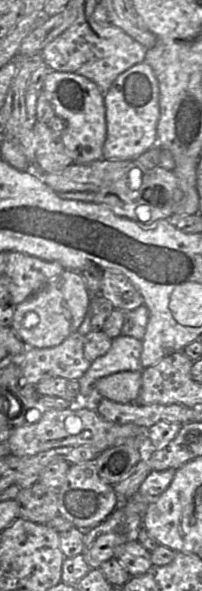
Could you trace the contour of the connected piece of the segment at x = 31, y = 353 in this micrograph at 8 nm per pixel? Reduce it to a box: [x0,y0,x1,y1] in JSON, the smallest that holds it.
[17,332,91,386]

